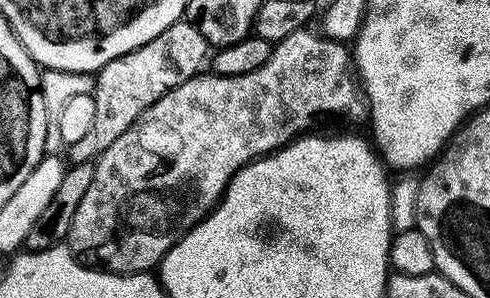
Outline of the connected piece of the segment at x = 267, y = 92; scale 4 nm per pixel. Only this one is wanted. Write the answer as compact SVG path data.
M306 26L287 34L287 38L283 38L278 44L273 45L271 58L267 62L263 62L263 66L259 66L259 70L251 70L251 74L215 76L212 71L205 70L196 76L192 76L187 82L175 86L175 90L163 94L163 98L159 98L159 102L152 104L138 118L136 124L132 124L120 138L115 138L115 142L111 142L111 146L107 146L107 150L103 150L103 154L98 156L93 164L91 186L87 186L87 192L83 194L83 198L75 210L75 218L71 222L67 237L72 251L77 254L94 252L102 260L100 263L111 272L128 274L131 272L149 272L156 269L167 254L167 250L171 250L171 246L175 246L177 240L181 239L186 232L191 231L199 221L205 219L217 207L217 202L221 199L225 187L229 185L229 179L239 169L244 168L253 160L259 160L262 156L276 152L283 145L296 140L298 136L308 133L312 129L309 127L320 116L338 116L339 119L346 120L349 124L361 124L364 120L366 123L369 116L369 102L366 100L365 93L359 83L350 49L342 41L333 40L330 36L317 30L312 32L311 29L312 27Z

